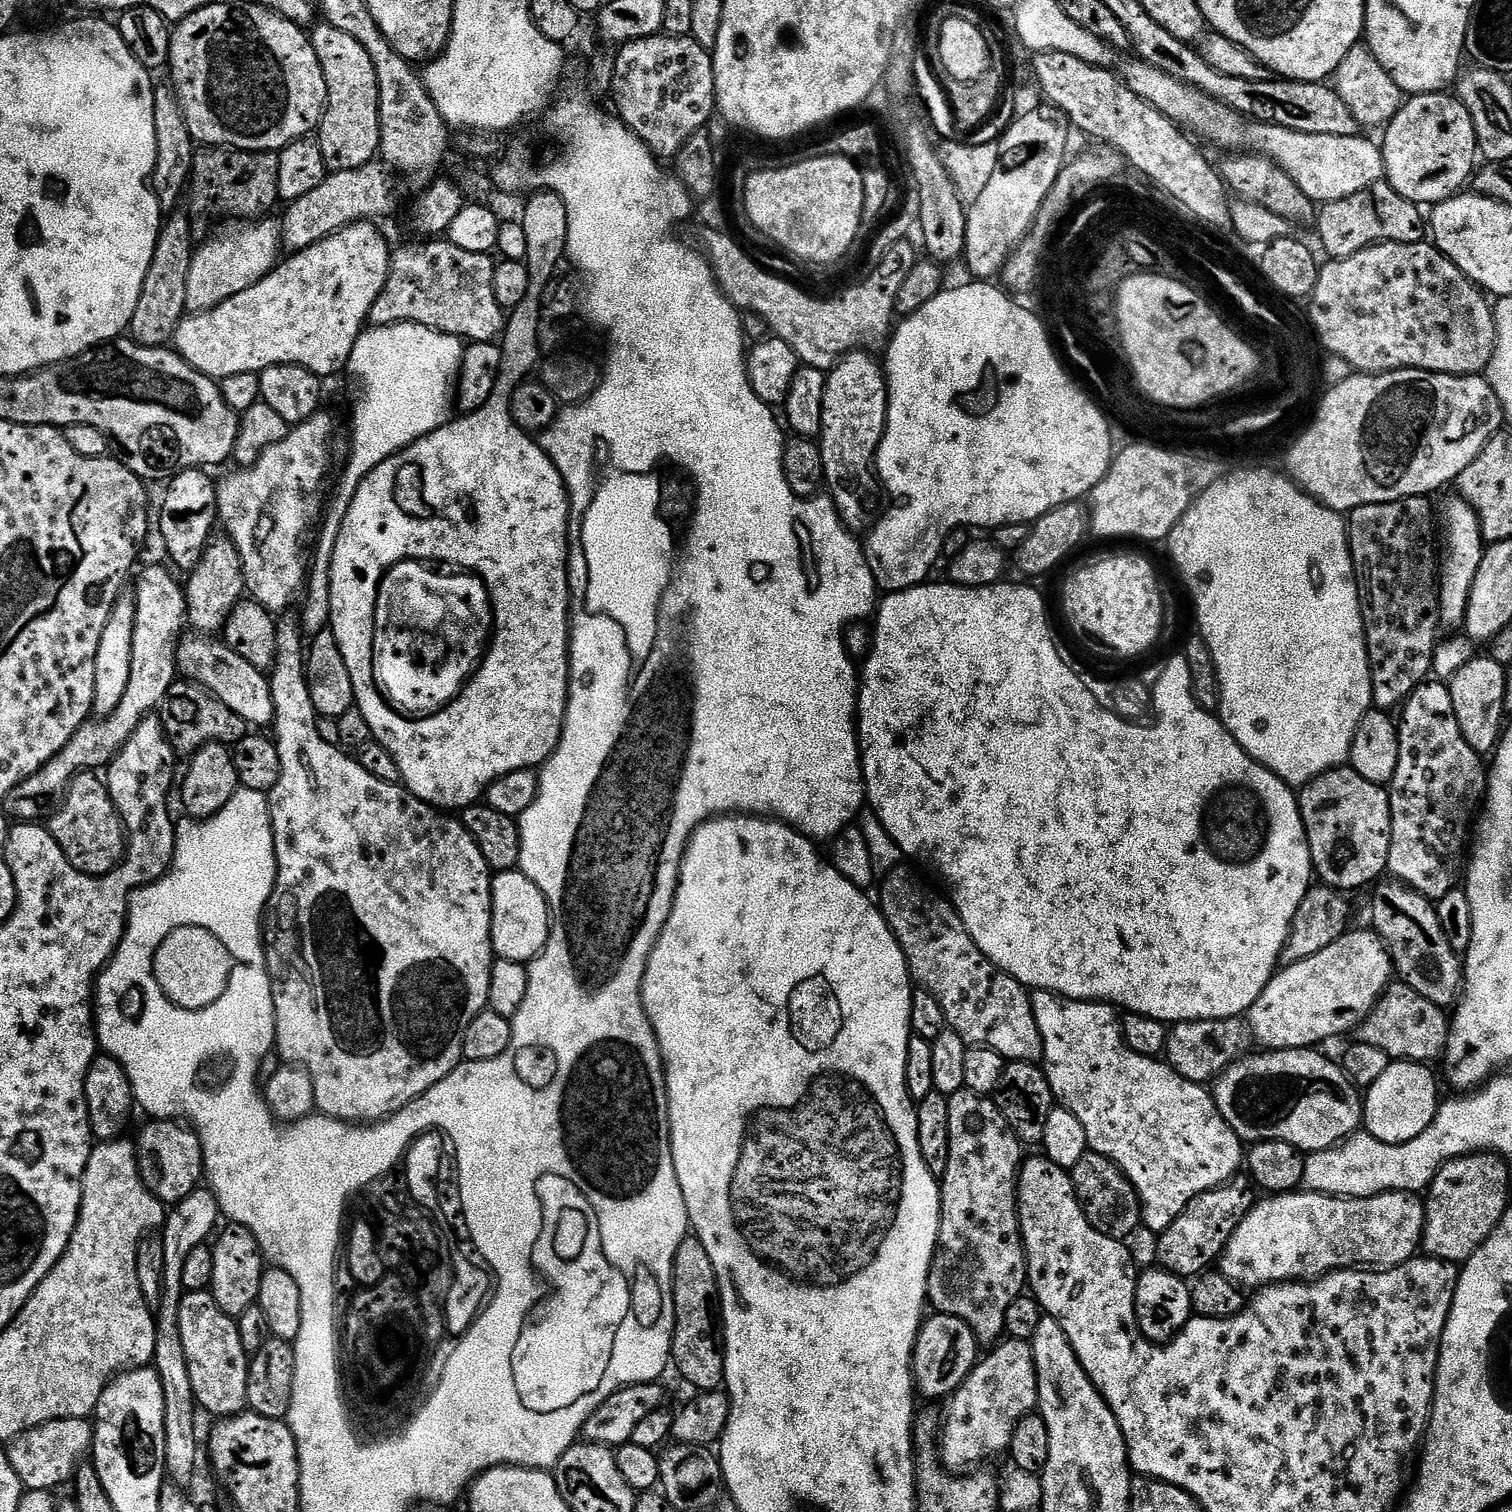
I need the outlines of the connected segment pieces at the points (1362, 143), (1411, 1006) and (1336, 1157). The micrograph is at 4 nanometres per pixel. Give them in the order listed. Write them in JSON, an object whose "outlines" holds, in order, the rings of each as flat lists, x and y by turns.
{"outlines":[[[1308,134,1308,188,1301,188,1302,194,1306,194,1308,199,1319,202,1321,205,1329,204,1332,200,1341,200,1350,194,1356,194,1366,190,1371,184,1378,184,1384,180,1384,154,1379,147,1376,148,1368,140,1363,140,1363,135,1355,136,1335,136,1334,134]],[[1393,982,1384,989,1380,1000,1372,1007,1372,1013,1358,1025,1358,1038,1364,1044,1378,1046,1392,1060,1417,1062,1439,1061,1448,1047,1449,1017,1445,1009,1422,998,1410,985]],[[1353,1134,1336,1147,1313,1152,1305,1159,1303,1187,1313,1192,1325,1192,1327,1196,1377,1196,1380,1192,1419,1193,1419,1188,1421,1191,1431,1184,1437,1169,1443,1165,1442,1156,1450,1152,1436,1140,1436,1136,1426,1136,1426,1140,1420,1142,1410,1140,1405,1144,1387,1144,1367,1134]]]}

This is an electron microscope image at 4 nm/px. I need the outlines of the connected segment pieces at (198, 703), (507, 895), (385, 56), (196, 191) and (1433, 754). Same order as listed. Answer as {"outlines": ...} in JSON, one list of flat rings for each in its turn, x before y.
{"outlines":[[[177,682,161,702,158,715,168,743,177,753,191,754,203,744,222,744,231,746,249,731,249,721,244,720,230,706,226,706,206,688,195,682]],[[500,870,491,877,492,894,492,950,501,960,513,960,519,964,531,962,539,956,548,941,550,917,548,903,534,886,525,872,519,870]],[[338,8,334,16,329,17,328,22,358,38,374,62,376,81,379,84,378,154,381,161,397,173,400,171,404,174,422,174,436,169,446,156,450,128,422,86,410,90,412,72,409,61,389,47,384,37,376,31,372,18,367,15,348,16,346,11]],[[204,146,193,155,190,176,191,172,192,208,204,216,252,218,257,213,265,213,262,211,272,203,277,203,278,159,271,152,247,152,227,146]],[[1425,682,1420,685,1413,692,1409,693,1408,699,1404,701,1402,707,1399,709,1400,720,1398,716,1398,735,1396,741,1398,742,1398,750,1396,751,1396,767,1393,768,1391,777,1386,785,1388,794,1388,802,1390,814,1392,815,1392,837,1390,838,1390,846,1388,850,1388,866,1386,869,1387,875,1393,881,1399,882,1406,888,1413,888,1415,892,1419,892,1422,896,1427,896,1429,901,1435,902,1440,897,1445,896,1447,892,1453,891,1457,887,1456,879,1461,879,1462,869,1466,864,1466,844,1464,848,1464,839,1469,839,1470,824,1468,828,1468,815,1472,812,1472,803,1476,800,1476,795,1481,795,1482,785,1486,780,1486,764,1482,761,1481,753,1472,749,1466,742,1466,738,1462,738,1462,730,1458,726,1458,720,1454,714,1454,708,1450,702,1450,694,1448,693,1447,683,1432,684,1433,682]]]}

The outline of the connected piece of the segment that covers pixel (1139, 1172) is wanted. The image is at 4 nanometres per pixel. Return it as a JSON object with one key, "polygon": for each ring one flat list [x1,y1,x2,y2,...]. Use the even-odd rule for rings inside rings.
{"polygon":[[1039,990,1033,991,1030,999,1034,1022,1040,1031,1040,1045,1044,1047,1042,1057,1044,1076,1048,1079,1048,1085,1052,1088,1053,1097,1063,1107,1069,1108,1074,1114,1074,1118,1078,1118,1078,1122,1082,1124,1082,1130,1086,1132,1089,1149,1112,1161,1124,1173,1124,1177,1131,1182,1132,1190,1136,1193,1139,1203,1142,1205,1142,1224,1145,1224,1153,1234,1165,1232,1172,1225,1172,1219,1199,1192,1207,1192,1210,1188,1219,1188,1221,1184,1231,1181,1239,1173,1236,1172,1239,1168,1241,1171,1246,1160,1245,1145,1242,1143,1239,1134,1222,1118,1222,1114,1216,1108,1213,1093,1203,1084,1195,1084,1192,1080,1182,1078,1163,1059,1143,1056,1132,1050,1124,1041,1121,1013,1113,1005,1098,1000,1072,1000,1068,996,1060,996,1057,992]]}

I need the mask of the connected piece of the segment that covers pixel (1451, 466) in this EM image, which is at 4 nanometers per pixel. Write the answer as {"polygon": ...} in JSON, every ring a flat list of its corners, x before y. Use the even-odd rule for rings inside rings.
{"polygon":[[1412,368,1412,378,1404,378,1402,382,1390,384,1386,390,1382,390,1370,402,1366,414,1362,416,1362,422,1360,422,1360,476,1364,476,1368,480,1370,490,1372,490,1372,492,1366,492,1366,502,1368,504,1381,504,1391,500,1401,500,1407,496,1427,497,1428,492,1434,491,1435,488,1440,488,1443,484,1451,485,1456,477,1460,475,1460,471,1488,444,1488,441,1492,439,1494,433,1499,429,1496,427,1502,424,1503,420,1504,412,1500,409,1498,398,1492,395,1492,387,1489,386,1487,379,1483,375,1451,376,1450,374,1438,374,1437,372]]}

